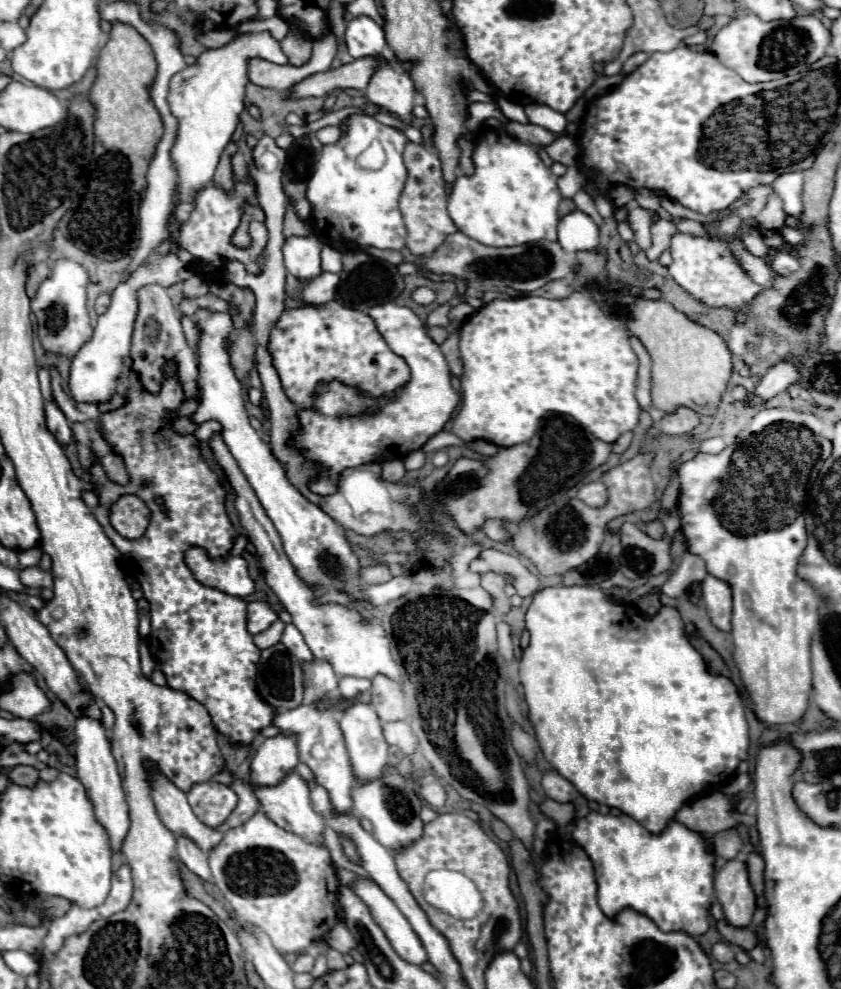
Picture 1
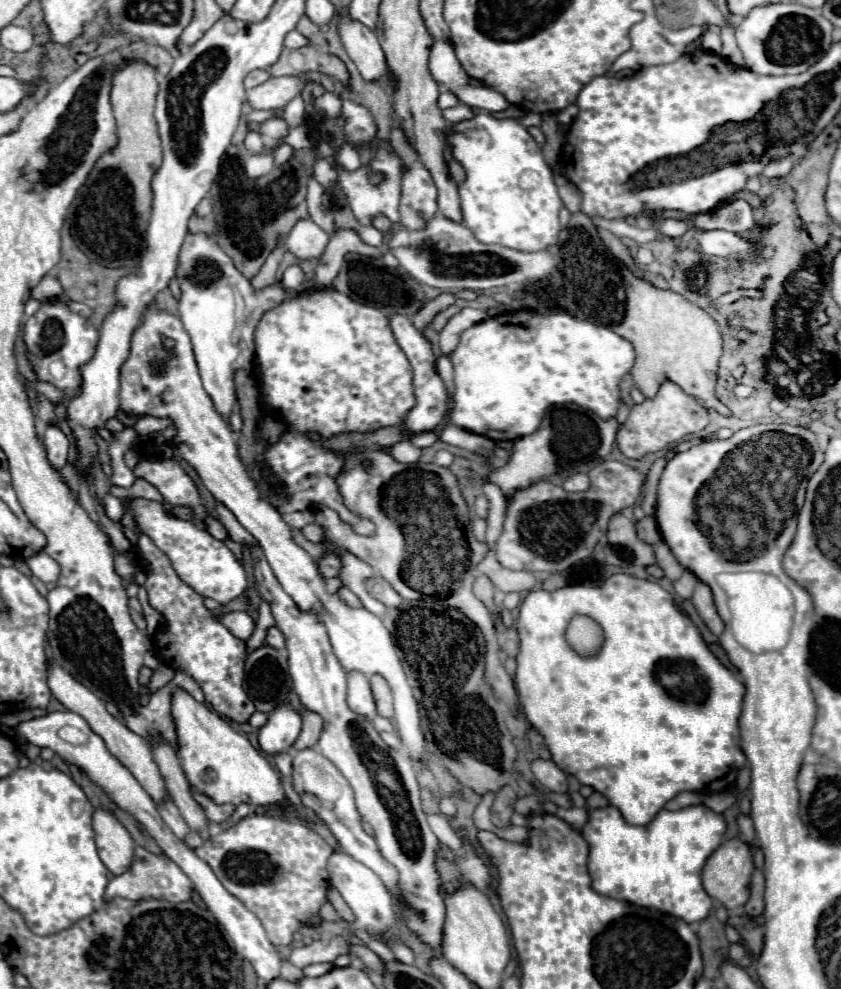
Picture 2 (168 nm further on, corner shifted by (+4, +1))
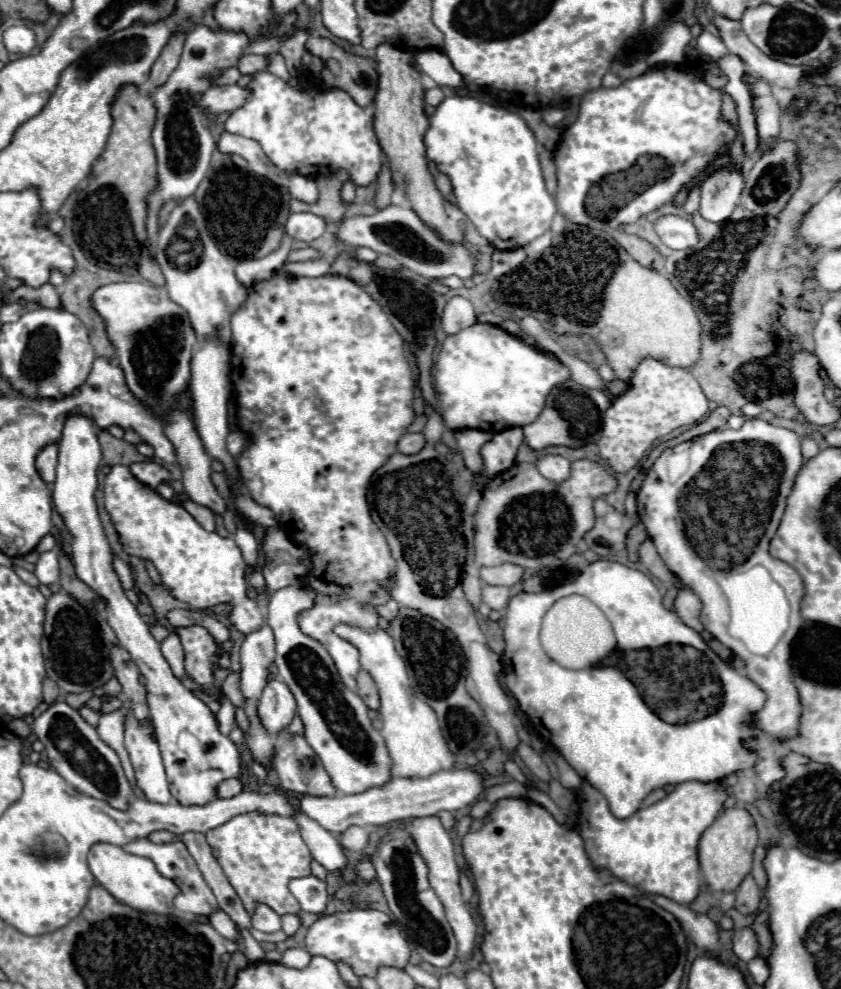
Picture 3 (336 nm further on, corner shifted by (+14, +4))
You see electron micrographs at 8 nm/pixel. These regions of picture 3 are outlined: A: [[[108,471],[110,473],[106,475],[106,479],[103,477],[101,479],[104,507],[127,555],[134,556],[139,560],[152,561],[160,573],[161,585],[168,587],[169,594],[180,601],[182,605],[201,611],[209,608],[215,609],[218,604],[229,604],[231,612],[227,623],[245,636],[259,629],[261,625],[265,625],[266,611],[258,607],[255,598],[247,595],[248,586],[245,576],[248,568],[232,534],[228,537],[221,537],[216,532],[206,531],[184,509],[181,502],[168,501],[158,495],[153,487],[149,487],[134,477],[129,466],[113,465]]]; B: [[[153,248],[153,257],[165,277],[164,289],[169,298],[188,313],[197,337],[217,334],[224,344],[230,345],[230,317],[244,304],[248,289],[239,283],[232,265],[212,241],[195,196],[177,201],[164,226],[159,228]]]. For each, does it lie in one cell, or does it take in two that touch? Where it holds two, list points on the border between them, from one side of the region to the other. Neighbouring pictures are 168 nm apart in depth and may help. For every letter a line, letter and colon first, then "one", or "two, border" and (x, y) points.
A: one
B: one

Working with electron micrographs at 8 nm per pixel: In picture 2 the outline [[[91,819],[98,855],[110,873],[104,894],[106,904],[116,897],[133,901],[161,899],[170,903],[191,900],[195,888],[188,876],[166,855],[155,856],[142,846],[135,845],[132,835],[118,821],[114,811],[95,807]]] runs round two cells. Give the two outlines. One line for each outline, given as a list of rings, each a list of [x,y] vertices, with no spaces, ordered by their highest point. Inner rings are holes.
[[[95,807],[91,819],[100,860],[110,875],[121,875],[130,867],[134,857],[132,835],[112,810]]]
[[[135,845],[134,857],[125,872],[121,875],[110,875],[104,900],[107,904],[116,897],[139,901],[145,899],[161,899],[170,903],[182,903],[191,900],[191,893],[195,890],[192,881],[182,872],[175,862],[166,855],[155,856],[142,846]]]

